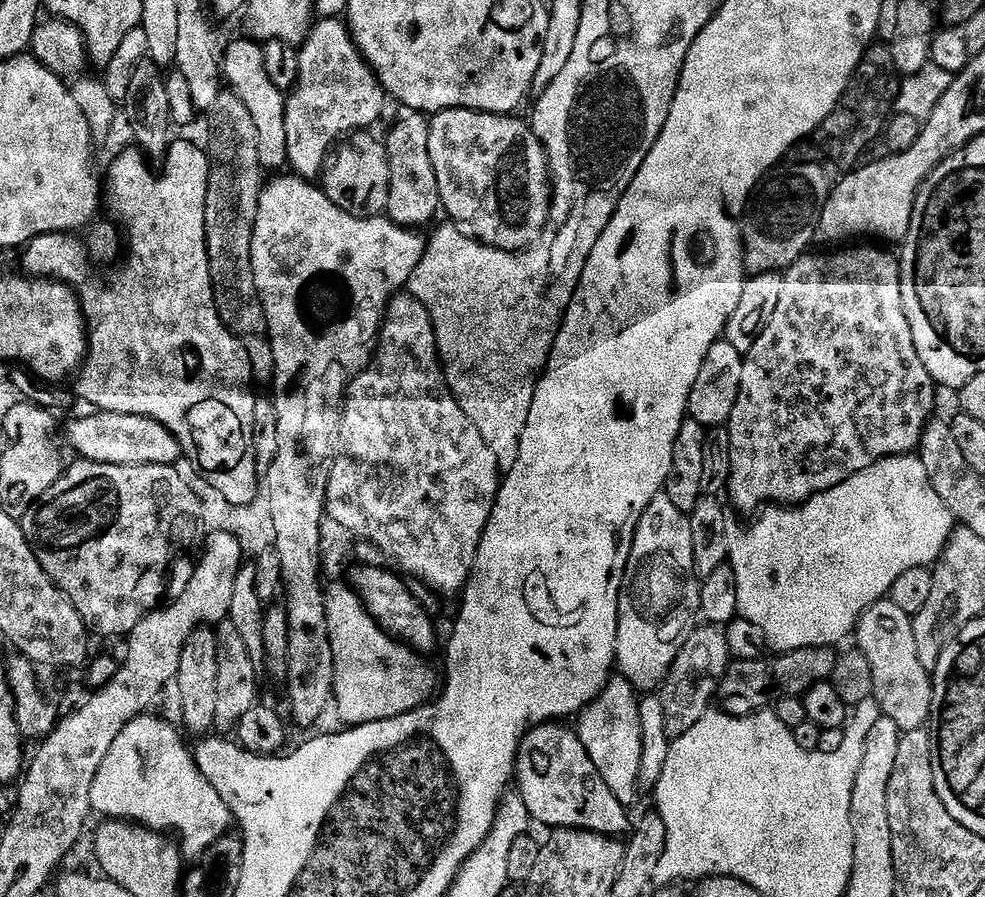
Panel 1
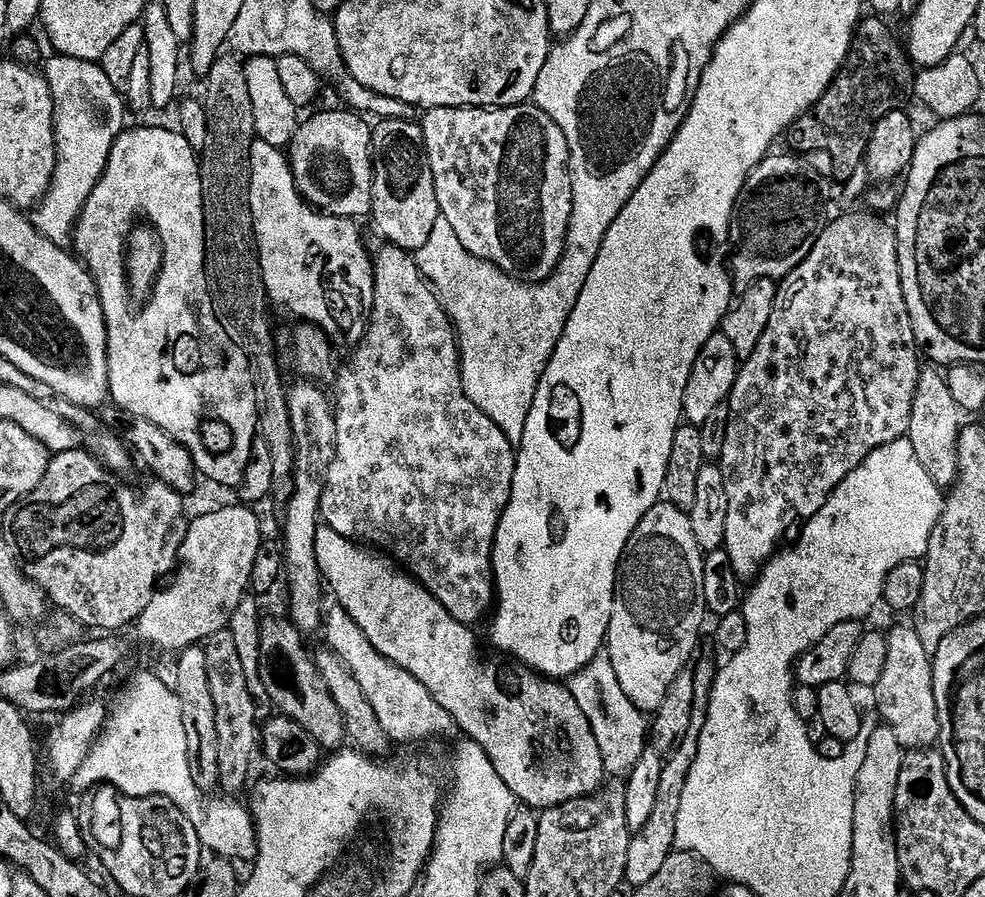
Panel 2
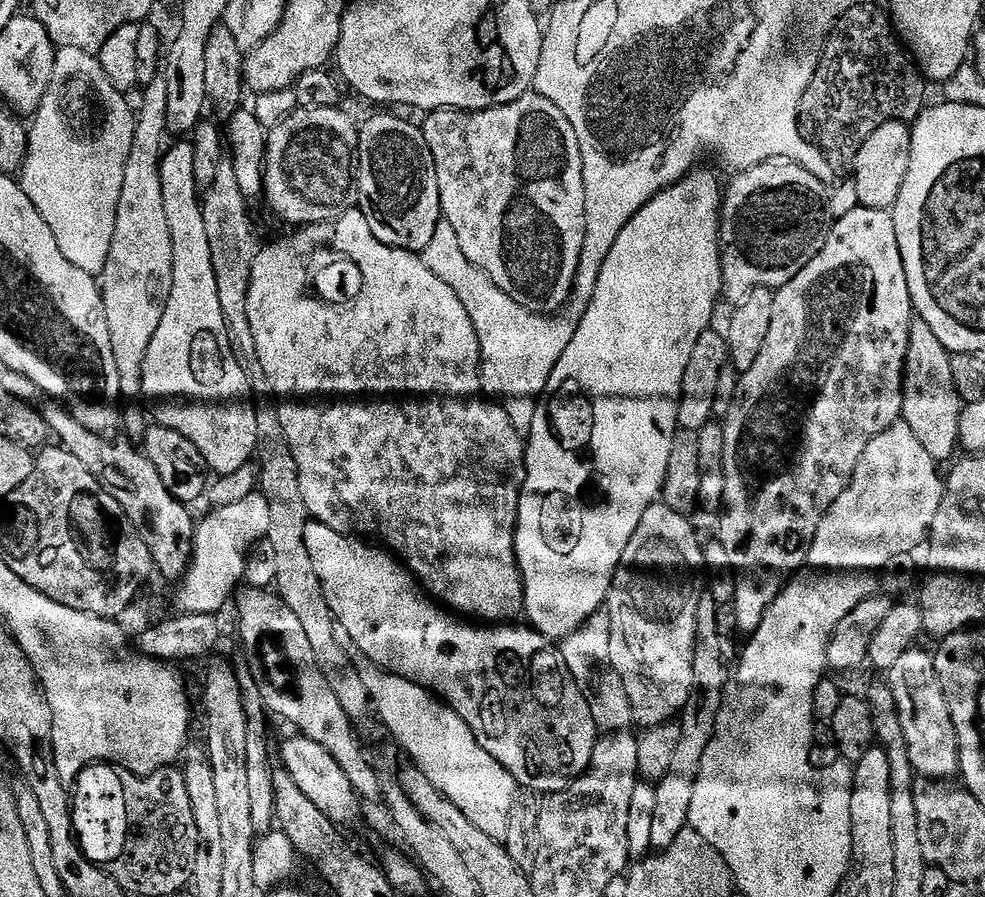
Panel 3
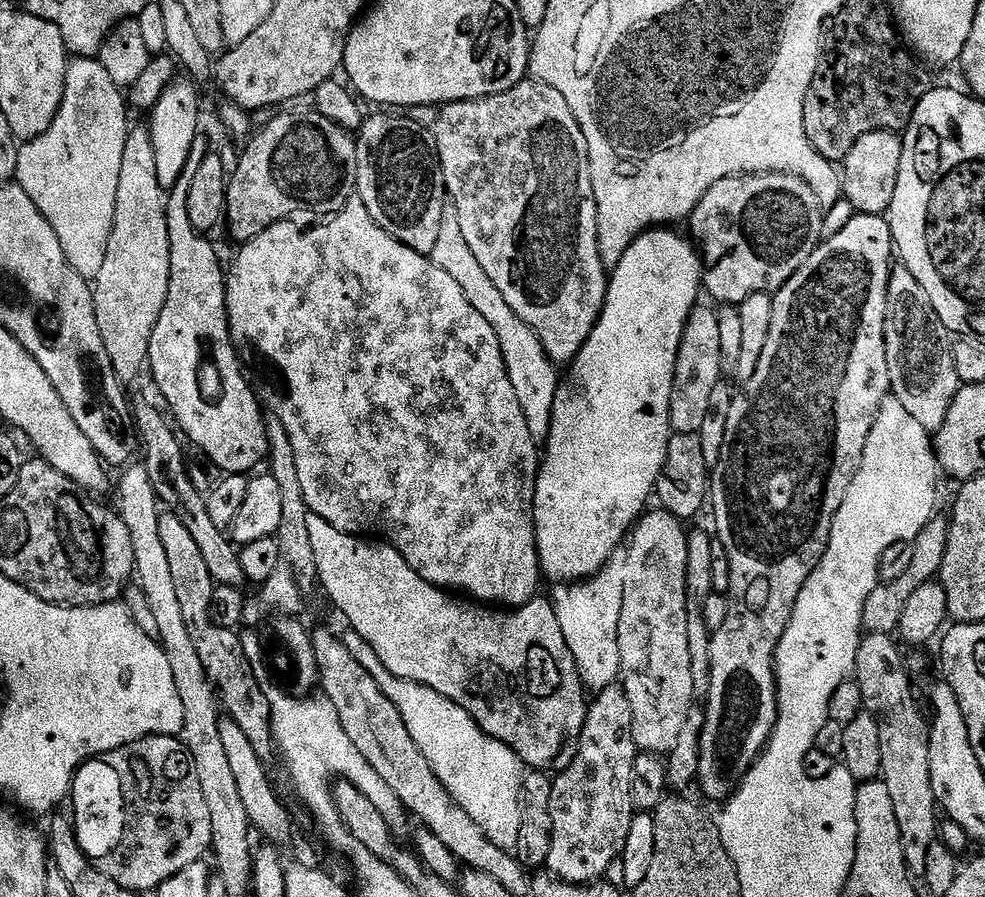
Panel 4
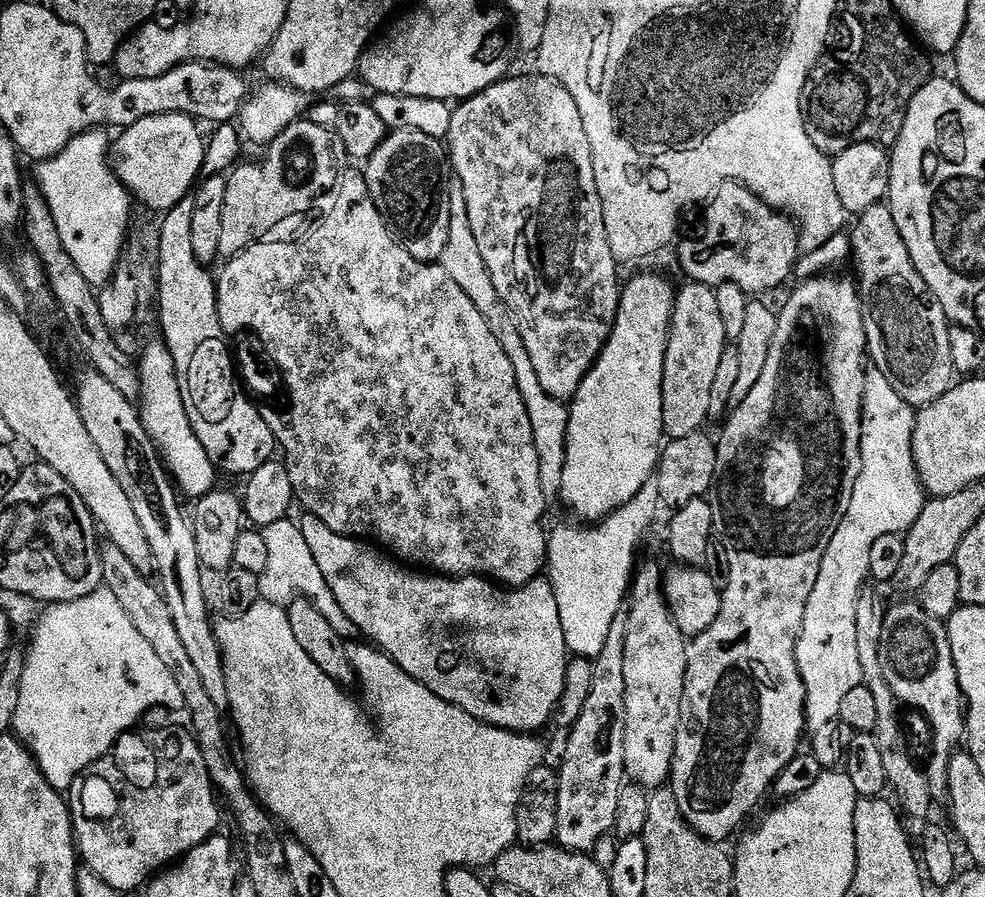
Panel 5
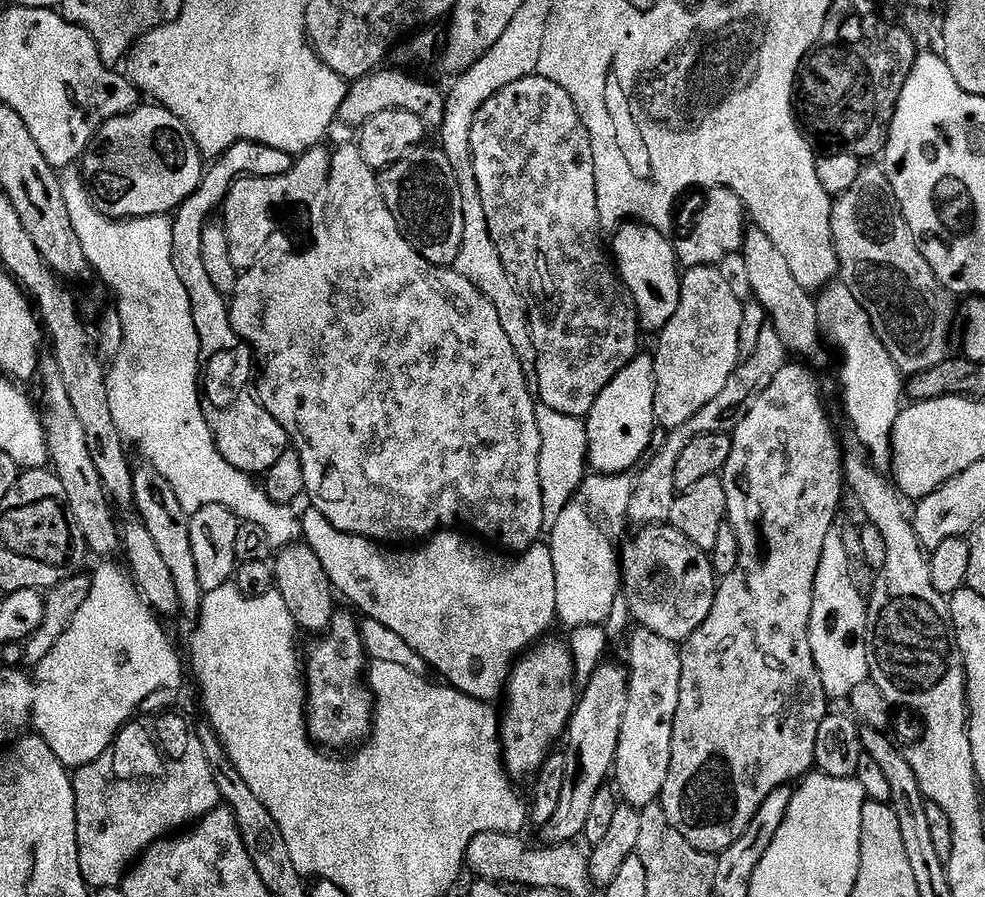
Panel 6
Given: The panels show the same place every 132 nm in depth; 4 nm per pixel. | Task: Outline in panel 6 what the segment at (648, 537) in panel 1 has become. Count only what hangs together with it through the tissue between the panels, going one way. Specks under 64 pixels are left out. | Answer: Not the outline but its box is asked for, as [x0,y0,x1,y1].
[614,627,682,809]

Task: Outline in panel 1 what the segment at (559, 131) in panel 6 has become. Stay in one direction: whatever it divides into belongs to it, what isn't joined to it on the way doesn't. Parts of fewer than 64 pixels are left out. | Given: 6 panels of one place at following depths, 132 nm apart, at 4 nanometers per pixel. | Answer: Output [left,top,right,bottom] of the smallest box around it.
[428,108,552,252]

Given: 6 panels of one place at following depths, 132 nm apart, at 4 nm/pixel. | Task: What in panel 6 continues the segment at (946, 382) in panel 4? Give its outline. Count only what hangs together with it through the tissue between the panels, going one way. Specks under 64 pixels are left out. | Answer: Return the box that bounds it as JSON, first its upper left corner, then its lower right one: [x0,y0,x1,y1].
[832,162,954,378]

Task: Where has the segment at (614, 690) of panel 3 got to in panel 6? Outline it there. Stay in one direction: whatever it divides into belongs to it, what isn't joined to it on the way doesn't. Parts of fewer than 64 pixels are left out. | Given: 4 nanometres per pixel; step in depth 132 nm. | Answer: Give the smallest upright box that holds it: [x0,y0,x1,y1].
[550,474,636,630]

